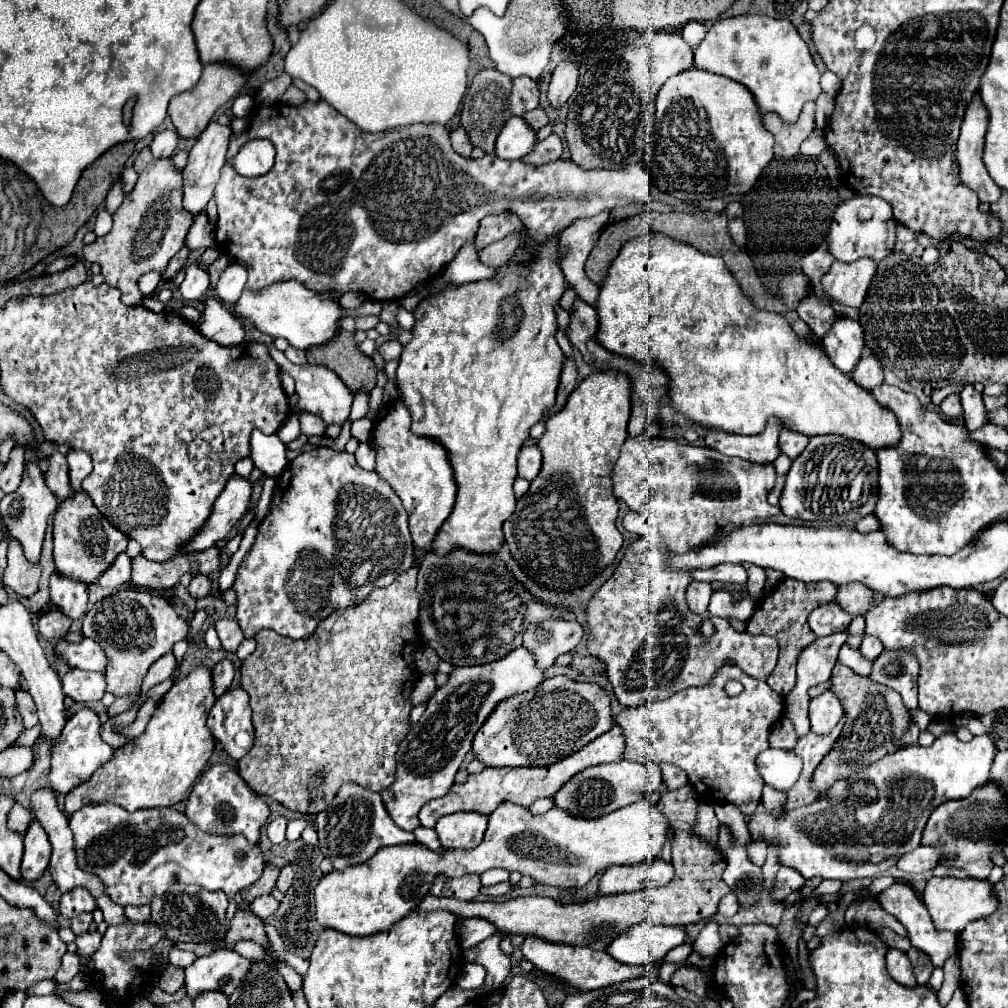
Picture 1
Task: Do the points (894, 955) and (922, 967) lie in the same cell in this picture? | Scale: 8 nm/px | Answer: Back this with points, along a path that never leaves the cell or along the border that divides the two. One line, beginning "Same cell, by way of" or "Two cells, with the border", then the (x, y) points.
Two cells, with the border (907, 953), (907, 956), (911, 961), (914, 977), (916, 977), (918, 985)

